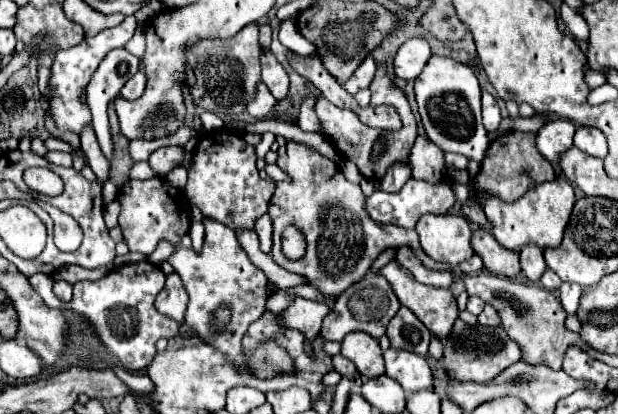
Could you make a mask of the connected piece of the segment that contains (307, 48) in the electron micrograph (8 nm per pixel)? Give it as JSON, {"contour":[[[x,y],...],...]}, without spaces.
{"contour":[[[282,19],[282,23],[280,23],[280,43],[286,47],[286,49],[290,49],[290,51],[294,51],[294,53],[298,53],[298,55],[316,55],[316,49],[314,49],[314,45],[312,43],[308,43],[302,35],[300,35],[300,31],[296,29],[296,25],[294,25],[294,21],[292,19]]]}

